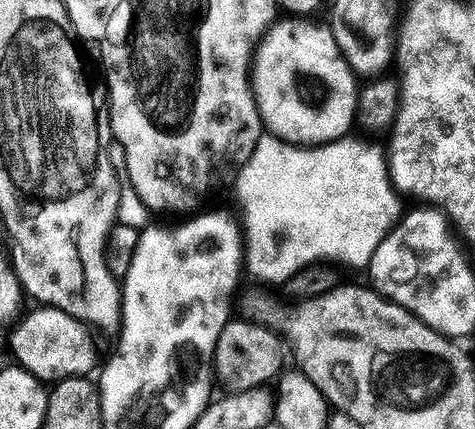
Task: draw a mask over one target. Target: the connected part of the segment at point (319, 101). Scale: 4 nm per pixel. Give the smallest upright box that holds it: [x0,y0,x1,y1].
[251,18,359,146]

